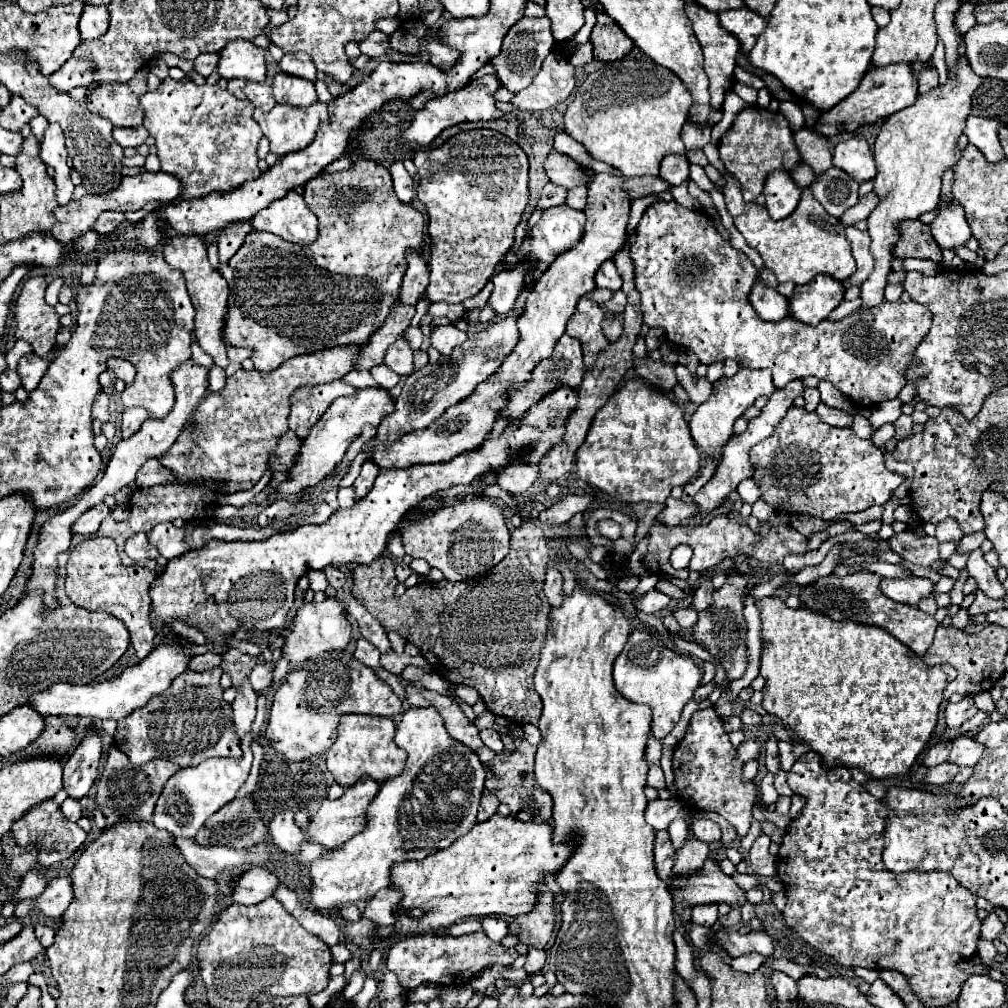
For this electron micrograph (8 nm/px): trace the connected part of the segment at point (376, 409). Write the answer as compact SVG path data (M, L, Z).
M357 388L353 396L335 398L333 404L327 408L327 412L321 416L321 420L317 422L317 426L313 426L313 430L305 438L301 454L299 454L297 462L293 464L293 468L289 470L291 480L281 484L279 492L295 494L301 488L313 486L319 480L323 480L325 476L329 476L333 472L333 468L341 462L341 458L345 456L347 448L363 434L365 424L371 424L373 428L377 428L383 418L393 414L393 406L395 406L395 402L389 396L389 390L385 390L385 388Z

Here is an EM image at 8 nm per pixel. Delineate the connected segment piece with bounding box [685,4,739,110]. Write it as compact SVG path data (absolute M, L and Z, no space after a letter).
M689 4L685 6L685 12L687 12L687 18L691 20L693 24L693 32L703 48L703 56L705 56L705 74L709 76L709 94L711 94L711 106L713 108L721 108L723 106L723 100L725 100L725 94L733 90L733 72L735 72L735 56L739 52L739 42L733 34L729 34L721 24L719 24L719 16L715 12L709 12L705 10L703 6L699 4Z

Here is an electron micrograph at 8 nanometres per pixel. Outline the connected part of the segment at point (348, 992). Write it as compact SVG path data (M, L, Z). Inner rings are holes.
M359 970L353 973L353 976L350 978L347 987L342 992L343 997L350 1002L352 998L358 994L367 978L367 975L364 970Z

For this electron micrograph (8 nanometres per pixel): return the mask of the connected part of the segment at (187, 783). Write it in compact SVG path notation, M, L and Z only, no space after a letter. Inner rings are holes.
M250 731L241 740L243 758L239 758L239 760L209 758L209 760L203 760L199 766L181 768L177 774L173 774L167 780L167 784L157 800L153 824L169 830L175 838L195 838L199 828L205 824L205 820L211 814L215 814L219 808L223 808L227 802L231 802L237 796L237 790L241 788L241 784L247 780L247 774L251 770L251 760L253 760L253 754L249 748L252 739L253 735Z

